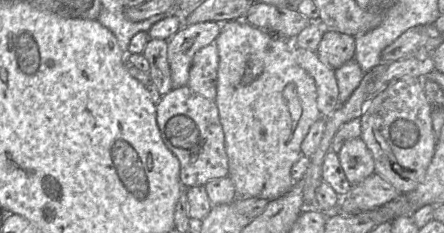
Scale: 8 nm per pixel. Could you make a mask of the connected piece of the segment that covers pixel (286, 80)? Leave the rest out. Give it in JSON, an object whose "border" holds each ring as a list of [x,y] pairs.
{"border":[[[246,20],[216,21],[220,25],[220,32],[215,39],[219,54],[219,66],[217,71],[217,95],[215,103],[218,107],[220,122],[225,136],[225,149],[228,157],[228,176],[233,181],[238,198],[262,198],[268,201],[275,200],[287,193],[294,180],[291,177],[291,168],[302,155],[301,144],[310,127],[323,116],[317,106],[317,89],[315,81],[296,61],[294,47],[289,40],[279,37],[271,32],[265,32]]]}

